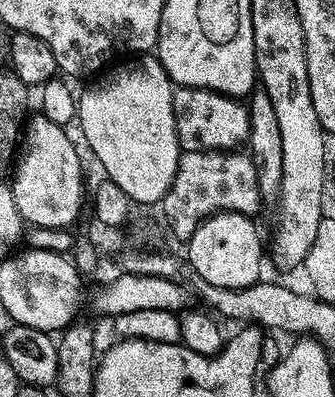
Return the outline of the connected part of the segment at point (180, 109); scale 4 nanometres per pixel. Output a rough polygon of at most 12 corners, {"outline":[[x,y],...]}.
{"outline":[[211,88],[174,89],[178,143],[238,150],[250,110]]}

